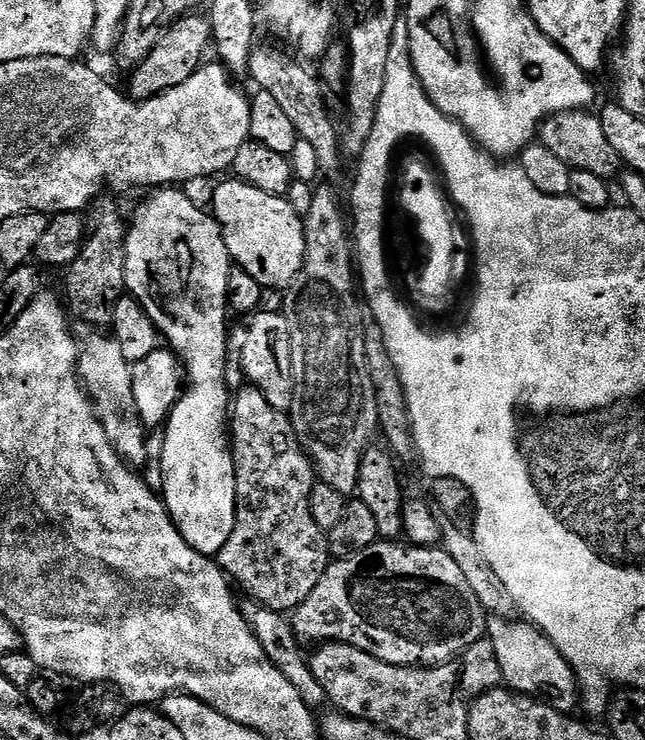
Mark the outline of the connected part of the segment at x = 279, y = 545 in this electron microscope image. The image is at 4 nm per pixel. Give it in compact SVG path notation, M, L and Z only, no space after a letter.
M244 386L237 396L235 393L230 408L230 443L236 467L236 521L226 546L214 559L229 581L240 583L255 603L275 612L295 613L296 607L310 598L314 586L322 582L330 563L329 537L314 522L310 510L310 498L318 482L312 457L301 447L289 413L270 407L264 395L251 386Z

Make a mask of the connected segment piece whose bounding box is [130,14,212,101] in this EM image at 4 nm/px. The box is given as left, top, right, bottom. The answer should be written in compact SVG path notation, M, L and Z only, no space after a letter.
M189 14L181 20L177 20L165 32L158 42L158 46L154 46L154 50L150 50L146 62L142 62L136 68L131 69L131 99L135 101L148 100L150 97L162 94L174 86L182 86L182 82L186 82L186 78L193 76L202 67L202 61L205 59L205 57L203 58L204 51L207 48L209 51L212 44L212 25L207 15L196 15L200 14Z

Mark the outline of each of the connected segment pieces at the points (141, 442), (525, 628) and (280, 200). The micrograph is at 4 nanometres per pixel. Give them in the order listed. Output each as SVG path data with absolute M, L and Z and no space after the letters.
M92 330L79 345L80 363L78 371L80 379L92 397L100 421L104 424L108 437L125 464L133 469L143 469L148 460L148 436L142 418L138 414L138 406L134 406L134 386L132 385L132 365L122 355L122 346L118 346L115 335L103 336L103 331Z
M492 616L488 622L486 639L494 646L494 654L498 654L503 683L513 692L530 696L533 700L542 700L549 708L565 714L571 713L570 710L575 704L577 707L576 671L566 662L556 641L540 631L535 624L520 618Z
M229 178L225 184L217 186L216 193L212 196L210 212L220 223L226 250L232 256L233 265L246 270L246 274L250 274L250 278L257 280L265 290L284 288L296 275L299 277L303 273L306 258L304 221L294 210L294 206L290 206L287 198L266 194L242 180Z

